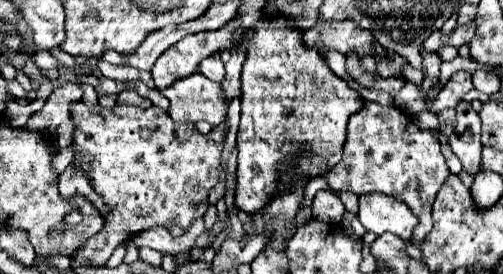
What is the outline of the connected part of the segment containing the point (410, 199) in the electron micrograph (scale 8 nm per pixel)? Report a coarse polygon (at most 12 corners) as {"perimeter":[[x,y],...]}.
{"perimeter":[[366,102],[348,120],[344,158],[324,178],[380,192],[432,230],[450,170],[432,130]]}

